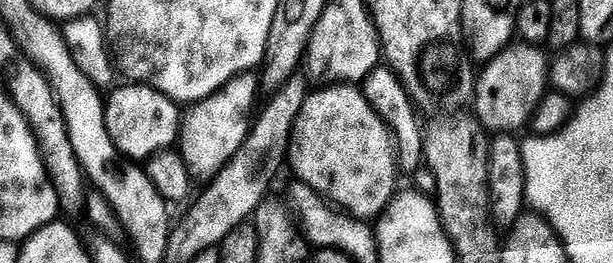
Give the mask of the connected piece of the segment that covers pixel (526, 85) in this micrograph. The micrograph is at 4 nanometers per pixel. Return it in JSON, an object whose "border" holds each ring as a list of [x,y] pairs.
{"border":[[[513,42],[488,61],[482,72],[480,69],[475,80],[475,116],[482,128],[493,134],[517,134],[530,123],[533,113],[547,96],[547,56],[541,50],[530,43]]]}

